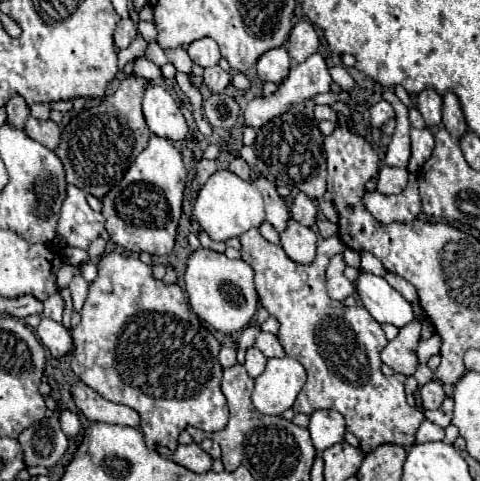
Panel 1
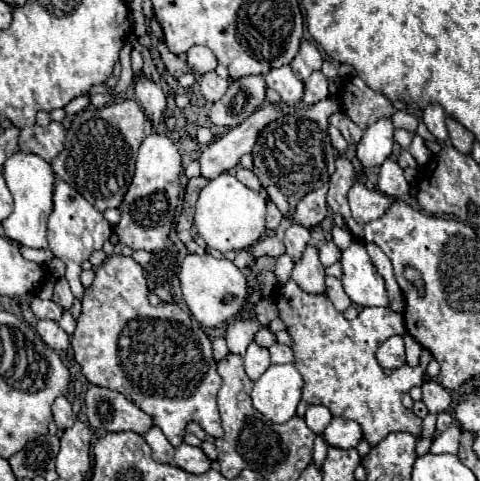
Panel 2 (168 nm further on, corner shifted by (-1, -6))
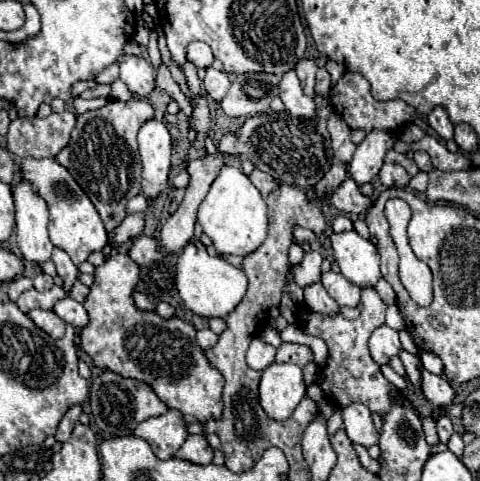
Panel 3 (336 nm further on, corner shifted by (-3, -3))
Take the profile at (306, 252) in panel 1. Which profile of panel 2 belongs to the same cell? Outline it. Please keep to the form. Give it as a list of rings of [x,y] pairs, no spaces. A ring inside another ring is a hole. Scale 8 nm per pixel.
[[[308,245],[302,261],[298,261],[294,265],[292,279],[298,283],[298,287],[302,287],[302,291],[306,291],[310,295],[322,295],[326,291],[324,277],[326,275],[324,275],[324,267],[318,259],[318,249],[314,245]]]

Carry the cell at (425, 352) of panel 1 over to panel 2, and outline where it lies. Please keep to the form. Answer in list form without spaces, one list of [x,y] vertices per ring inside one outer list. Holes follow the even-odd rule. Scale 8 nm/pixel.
[[[294,281],[278,289],[276,305],[280,319],[294,339],[294,364],[304,377],[302,399],[308,405],[326,405],[334,417],[358,421],[370,445],[378,445],[392,431],[410,431],[412,435],[422,431],[422,419],[410,409],[404,409],[402,395],[422,383],[424,365],[432,355],[424,349],[420,357],[422,367],[400,367],[390,377],[384,375],[376,361],[380,343],[406,331],[400,313],[390,307],[364,307],[356,321],[346,321],[326,295],[308,295]]]

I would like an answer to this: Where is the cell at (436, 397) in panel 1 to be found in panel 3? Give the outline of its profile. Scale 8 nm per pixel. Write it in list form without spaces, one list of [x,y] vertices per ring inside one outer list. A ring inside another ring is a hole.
[[[422,370],[422,392],[424,392],[426,400],[438,408],[450,406],[456,396],[450,382],[444,376],[434,376],[426,370]]]

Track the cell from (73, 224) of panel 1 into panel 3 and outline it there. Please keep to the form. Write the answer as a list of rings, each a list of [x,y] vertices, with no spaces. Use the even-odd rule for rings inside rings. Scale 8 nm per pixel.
[[[54,158],[44,160],[22,160],[22,176],[26,176],[32,182],[32,188],[48,202],[50,208],[50,222],[48,222],[48,234],[56,248],[64,250],[76,266],[80,266],[92,252],[102,250],[108,244],[108,232],[90,202],[90,198],[84,194],[84,190],[76,184],[76,180],[68,174],[64,166],[60,166]]]

